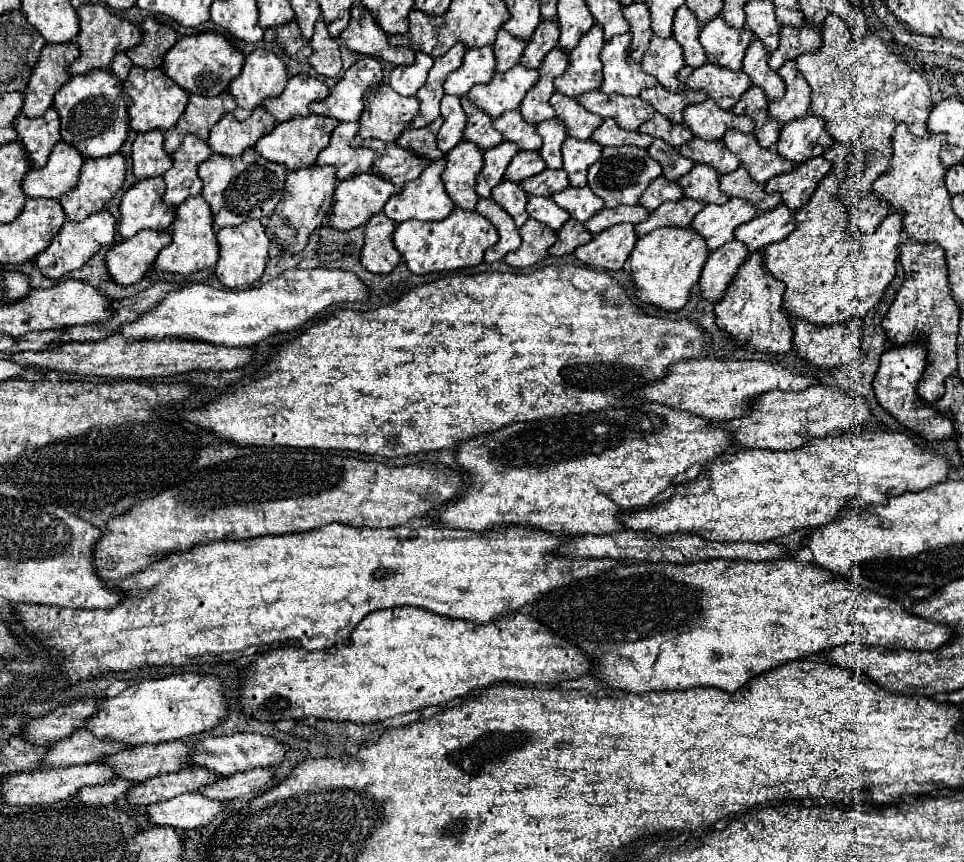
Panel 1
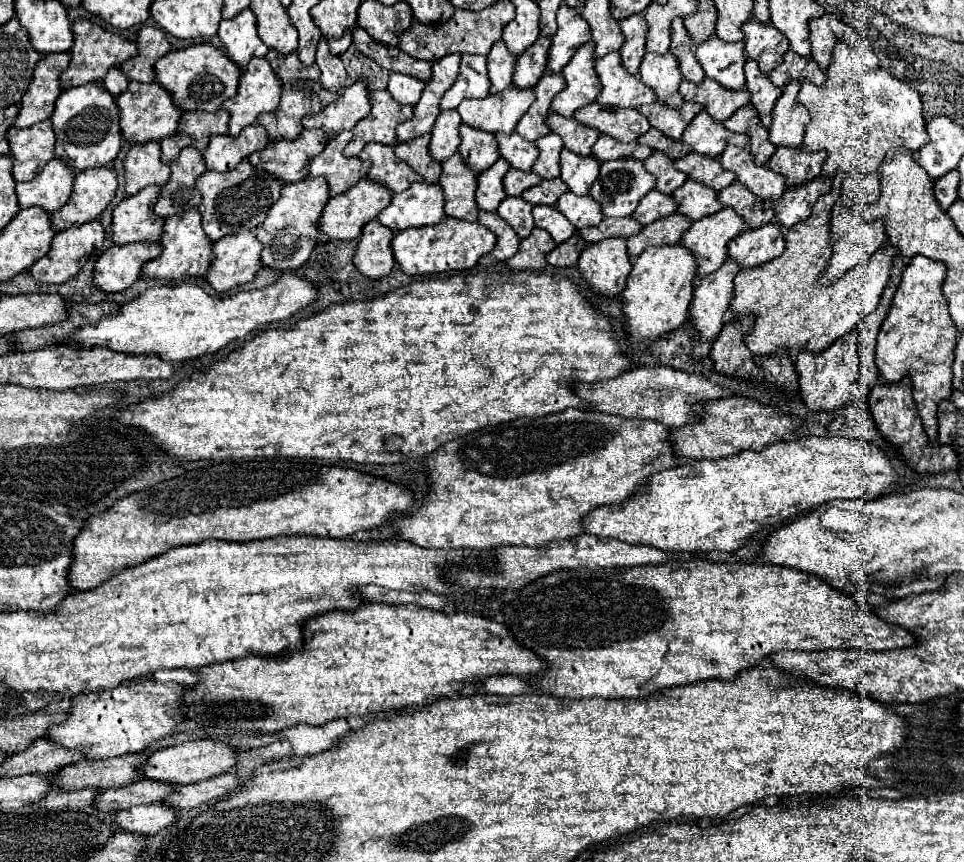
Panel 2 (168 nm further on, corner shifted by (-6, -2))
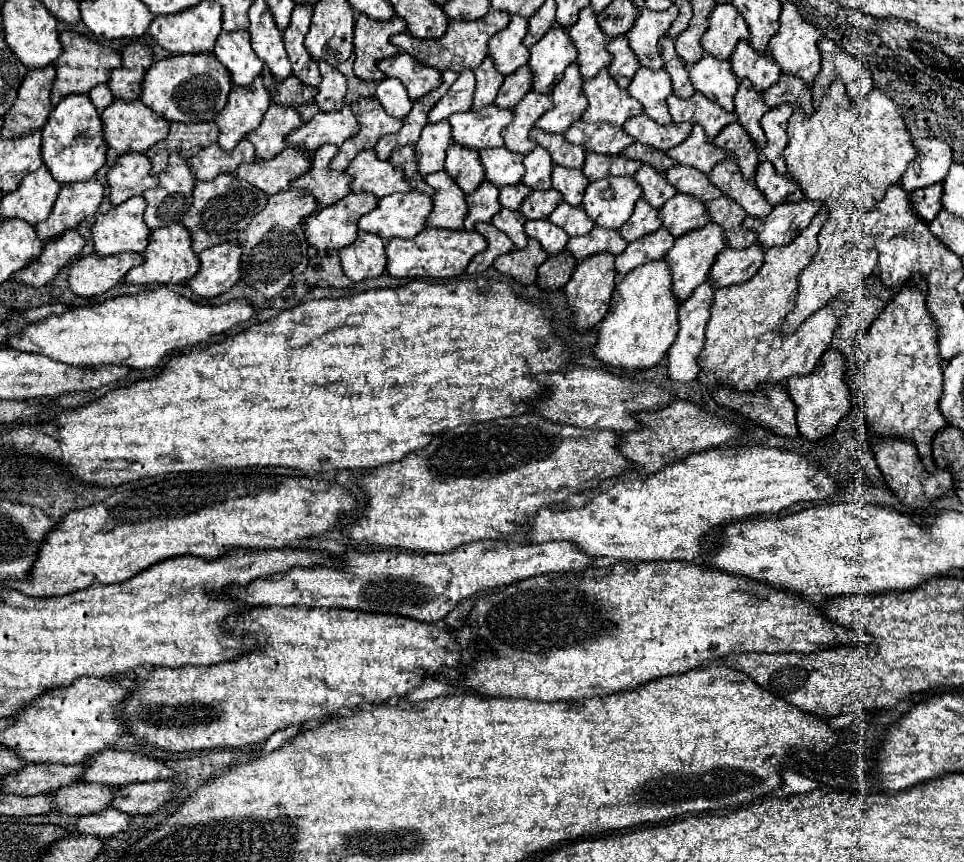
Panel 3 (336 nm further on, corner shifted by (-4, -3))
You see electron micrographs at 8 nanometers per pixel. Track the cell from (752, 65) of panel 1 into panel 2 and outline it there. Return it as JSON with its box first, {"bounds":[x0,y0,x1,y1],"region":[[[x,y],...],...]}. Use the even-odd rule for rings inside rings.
{"bounds":[744,59,782,129],"region":[[[752,59],[746,61],[744,71],[746,71],[746,85],[744,85],[744,89],[750,93],[750,105],[758,111],[762,127],[768,129],[770,121],[772,121],[774,103],[782,95],[782,89],[772,85],[772,81],[758,69],[758,65]]]}

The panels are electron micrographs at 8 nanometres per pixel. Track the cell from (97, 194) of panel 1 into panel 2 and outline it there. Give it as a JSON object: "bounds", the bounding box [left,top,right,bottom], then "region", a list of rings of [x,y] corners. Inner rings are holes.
{"bounds":[50,167,118,231],"region":[[[108,167],[88,169],[74,177],[70,201],[50,215],[56,231],[94,221],[112,201],[118,181],[116,173]]]}

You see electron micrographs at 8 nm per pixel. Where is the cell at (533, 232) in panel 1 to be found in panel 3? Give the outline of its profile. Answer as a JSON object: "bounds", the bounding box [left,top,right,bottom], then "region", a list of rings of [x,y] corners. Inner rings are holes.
{"bounds":[494,238,548,284],"region":[[[536,238],[528,240],[528,246],[522,250],[512,250],[500,258],[496,258],[494,268],[502,274],[516,278],[522,284],[530,284],[538,276],[538,266],[548,258]]]}

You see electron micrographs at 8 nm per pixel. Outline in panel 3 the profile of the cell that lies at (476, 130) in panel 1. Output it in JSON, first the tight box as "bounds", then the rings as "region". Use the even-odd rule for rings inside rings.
{"bounds":[446,144,484,194],"region":[[[450,144],[446,152],[446,166],[448,174],[456,180],[456,184],[470,194],[480,186],[484,180],[484,166],[480,166],[480,152],[470,150],[462,144]]]}

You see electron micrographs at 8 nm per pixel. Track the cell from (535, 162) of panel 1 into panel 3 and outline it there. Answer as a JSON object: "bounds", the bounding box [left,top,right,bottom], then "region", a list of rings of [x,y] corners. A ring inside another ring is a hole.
{"bounds":[500,184,532,210],"region":[[[514,184],[514,186],[502,186],[500,188],[500,204],[504,208],[510,208],[510,210],[518,210],[522,200],[532,192],[530,186],[522,186],[520,184]]]}

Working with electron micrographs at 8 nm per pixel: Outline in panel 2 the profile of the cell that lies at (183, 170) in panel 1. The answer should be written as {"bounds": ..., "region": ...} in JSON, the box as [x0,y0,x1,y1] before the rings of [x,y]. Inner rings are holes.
{"bounds":[154,147,206,219],"region":[[[194,147],[182,149],[176,161],[170,163],[172,175],[168,183],[160,189],[154,213],[160,219],[180,215],[184,211],[196,209],[200,205],[200,191],[196,189],[196,177],[200,177],[206,167],[202,155]]]}

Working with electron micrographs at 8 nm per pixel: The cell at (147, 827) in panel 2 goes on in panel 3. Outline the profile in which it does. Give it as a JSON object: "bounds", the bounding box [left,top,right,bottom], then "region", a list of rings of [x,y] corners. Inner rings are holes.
{"bounds":[76,808,134,838],"region":[[[108,808],[108,810],[102,810],[98,814],[80,816],[76,822],[76,830],[80,830],[82,834],[110,838],[110,836],[116,836],[120,832],[128,832],[132,820],[134,820],[134,816],[120,812],[116,808]]]}

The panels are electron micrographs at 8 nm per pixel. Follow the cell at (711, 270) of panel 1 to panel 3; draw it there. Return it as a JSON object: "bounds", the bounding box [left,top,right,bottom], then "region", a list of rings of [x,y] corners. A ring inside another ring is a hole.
{"bounds":[668,278,714,382],"region":[[[708,278],[704,284],[700,284],[692,296],[684,302],[680,302],[680,310],[678,310],[678,320],[680,320],[680,332],[678,338],[674,340],[674,344],[668,350],[668,372],[672,380],[680,380],[680,382],[690,382],[700,374],[700,354],[704,348],[704,328],[710,320],[712,314],[712,304],[714,304],[714,280]]]}

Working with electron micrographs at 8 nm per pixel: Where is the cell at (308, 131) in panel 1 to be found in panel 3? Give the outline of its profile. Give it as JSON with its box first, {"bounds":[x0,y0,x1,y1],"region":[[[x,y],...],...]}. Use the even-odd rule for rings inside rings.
{"bounds":[236,148,310,194],"region":[[[286,148],[284,152],[280,152],[278,156],[270,158],[270,160],[254,160],[252,164],[242,164],[236,172],[238,178],[244,178],[246,182],[258,186],[262,192],[266,194],[278,194],[282,190],[290,188],[290,182],[296,180],[300,174],[304,174],[310,168],[310,154],[304,148]]]}

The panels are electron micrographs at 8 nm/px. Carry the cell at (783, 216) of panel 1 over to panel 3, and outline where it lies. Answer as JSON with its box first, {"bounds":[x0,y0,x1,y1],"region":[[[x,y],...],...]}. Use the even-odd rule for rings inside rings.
{"bounds":[710,244,764,288],"region":[[[754,244],[746,250],[724,248],[710,270],[710,278],[718,288],[730,284],[742,284],[750,280],[764,262],[764,250],[760,244]]]}

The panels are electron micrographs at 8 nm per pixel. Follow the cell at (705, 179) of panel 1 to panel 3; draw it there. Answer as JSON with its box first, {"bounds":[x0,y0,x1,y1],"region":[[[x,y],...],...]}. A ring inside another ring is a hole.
{"bounds":[660,194,710,238],"region":[[[676,194],[674,198],[670,198],[662,206],[660,216],[662,216],[662,226],[668,228],[674,238],[710,222],[704,202],[700,202],[692,194]]]}

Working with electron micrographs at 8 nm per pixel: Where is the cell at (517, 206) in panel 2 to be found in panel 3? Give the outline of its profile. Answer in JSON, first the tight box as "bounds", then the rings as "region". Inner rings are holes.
{"bounds":[492,208,528,248],"region":[[[502,208],[502,210],[492,218],[492,224],[494,224],[498,230],[502,230],[504,234],[508,234],[516,248],[524,248],[526,242],[528,242],[528,236],[526,236],[526,232],[524,232],[524,222],[526,222],[526,218],[524,218],[518,210],[508,210],[508,208]]]}

